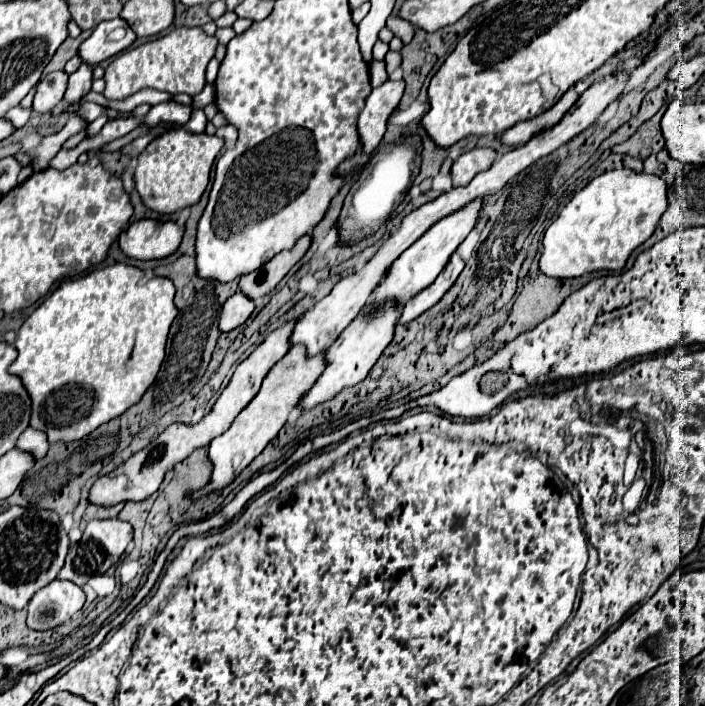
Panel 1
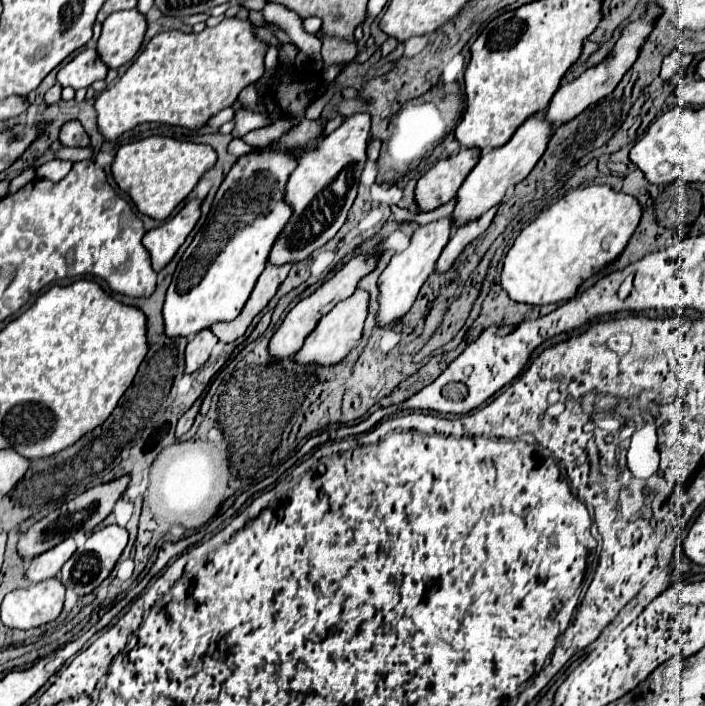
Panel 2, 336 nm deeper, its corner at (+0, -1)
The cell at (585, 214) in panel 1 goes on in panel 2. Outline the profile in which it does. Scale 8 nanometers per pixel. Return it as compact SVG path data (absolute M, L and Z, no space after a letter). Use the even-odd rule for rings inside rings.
M589 185L569 191L525 227L509 249L501 285L513 301L547 305L577 295L585 279L613 263L627 247L643 217L643 207L633 195L613 191L609 185Z

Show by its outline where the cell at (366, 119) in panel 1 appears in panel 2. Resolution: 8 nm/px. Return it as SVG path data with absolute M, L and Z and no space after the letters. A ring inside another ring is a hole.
M355 113L343 121L339 129L329 133L321 145L299 159L297 169L291 173L285 201L293 207L293 217L287 227L277 237L269 263L283 265L295 263L311 257L311 253L323 247L347 219L347 211L353 205L357 195L357 185L361 171L367 161L367 139L371 129L371 115L369 113Z

